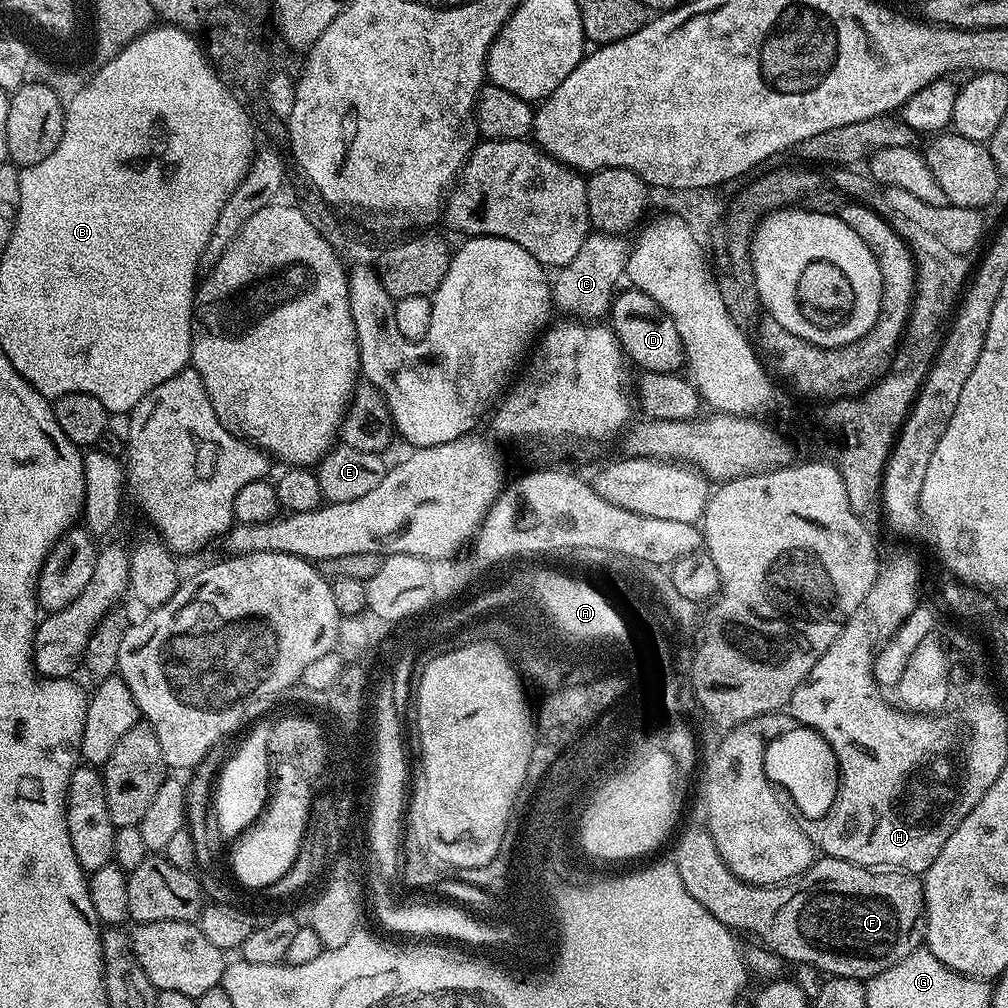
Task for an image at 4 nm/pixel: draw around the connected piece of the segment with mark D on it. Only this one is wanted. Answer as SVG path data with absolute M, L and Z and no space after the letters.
M631 286L625 289L625 292L620 290L613 295L610 309L610 327L625 355L644 372L679 373L686 361L678 326L674 326L670 314L666 314L650 294Z

